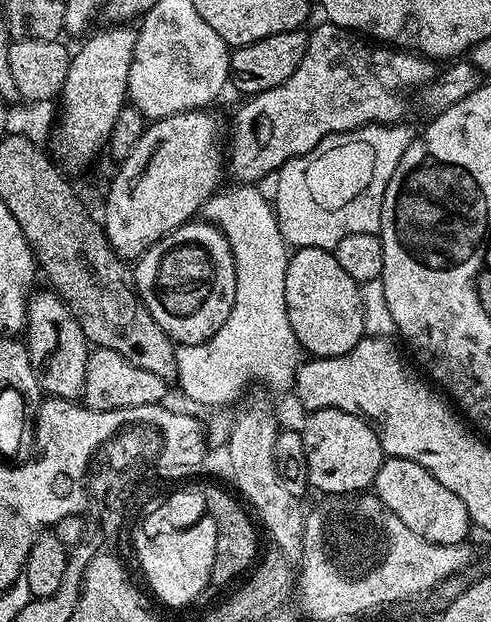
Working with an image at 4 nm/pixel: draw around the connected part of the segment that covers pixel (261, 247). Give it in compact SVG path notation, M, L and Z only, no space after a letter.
M238 183L237 188L226 187L218 191L201 207L200 215L208 223L217 225L229 240L235 258L237 285L235 286L235 302L231 306L231 314L227 314L227 322L219 326L219 330L210 340L201 344L182 344L177 348L176 383L181 383L181 392L189 400L197 404L206 404L209 408L217 408L220 404L229 404L252 380L262 380L273 388L290 387L291 368L289 360L300 361L303 356L301 344L291 330L291 322L287 318L287 302L285 301L285 279L291 255L290 245L285 243L283 234L277 225L277 213L274 205L260 192L257 184Z

